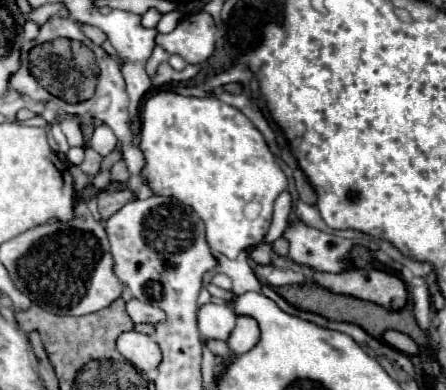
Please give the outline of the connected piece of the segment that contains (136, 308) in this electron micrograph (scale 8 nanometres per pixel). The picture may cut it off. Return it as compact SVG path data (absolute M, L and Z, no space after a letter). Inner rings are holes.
M131 298L127 302L127 314L133 322L149 322L149 324L155 324L155 322L163 322L163 310L151 306L151 304L145 304L145 302L139 302L135 298Z

